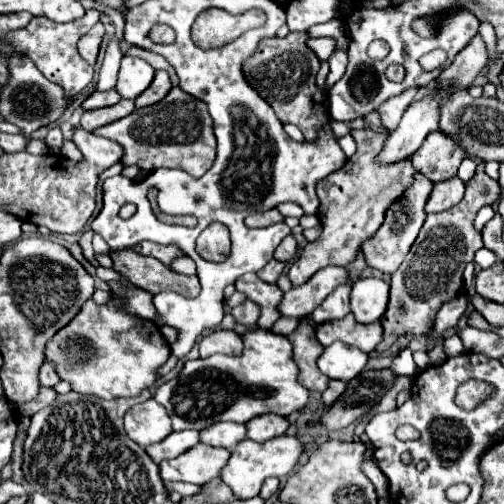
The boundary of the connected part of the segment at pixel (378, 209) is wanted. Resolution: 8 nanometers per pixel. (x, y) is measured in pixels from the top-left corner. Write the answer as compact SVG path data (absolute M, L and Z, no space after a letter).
M368 128L352 130L352 138L356 140L356 154L346 160L346 164L332 172L328 178L318 182L318 198L320 198L320 224L322 234L316 242L306 244L300 252L298 260L288 270L290 282L294 286L304 284L310 280L320 268L330 264L346 266L350 264L358 252L360 246L374 236L374 232L382 226L382 220L386 216L386 208L398 200L398 196L404 196L404 190L410 188L410 182L414 182L414 174L418 172L412 166L412 156L406 160L394 162L394 164L378 164L376 158L384 148L388 132L374 132Z

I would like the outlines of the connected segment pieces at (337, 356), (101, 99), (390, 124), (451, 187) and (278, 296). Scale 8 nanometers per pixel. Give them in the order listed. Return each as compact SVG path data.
M334 342L324 350L324 354L318 360L318 368L322 374L334 380L350 382L354 376L358 376L368 362L368 354L354 346L346 346L342 342Z
M108 90L108 92L94 92L94 94L90 94L90 96L82 102L82 108L84 108L84 110L106 108L106 106L118 104L120 100L122 100L122 96L118 96L116 90Z
M410 88L406 92L402 92L400 96L394 96L394 98L386 100L386 104L382 104L378 108L378 112L382 116L382 122L388 130L394 130L400 124L400 118L406 112L406 108L414 102L414 96L416 96L416 88Z
M454 176L450 180L442 180L442 182L434 182L434 188L430 192L430 198L426 202L426 214L432 212L442 212L452 208L454 204L458 204L464 196L464 182Z
M246 274L246 276L240 276L236 280L236 288L242 290L252 302L256 302L260 306L260 317L258 320L258 326L262 329L272 328L272 324L280 318L280 312L278 312L278 304L284 296L276 284L268 284L262 282L256 274Z

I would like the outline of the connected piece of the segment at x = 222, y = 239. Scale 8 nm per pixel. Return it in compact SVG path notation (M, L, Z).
M219 222L208 224L198 236L196 250L210 262L222 262L230 254L231 240L228 228Z

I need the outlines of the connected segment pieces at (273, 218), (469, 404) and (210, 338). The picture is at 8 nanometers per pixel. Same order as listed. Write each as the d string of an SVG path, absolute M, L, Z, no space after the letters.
M276 208L262 212L262 214L252 214L246 218L246 226L248 228L264 228L264 226L272 226L276 222L283 222L284 217Z
M468 380L458 388L456 394L456 402L460 404L460 408L476 408L482 400L486 400L486 396L490 396L492 388L486 382L480 380Z
M214 330L200 340L200 358L208 358L212 354L242 354L242 336L234 330Z

